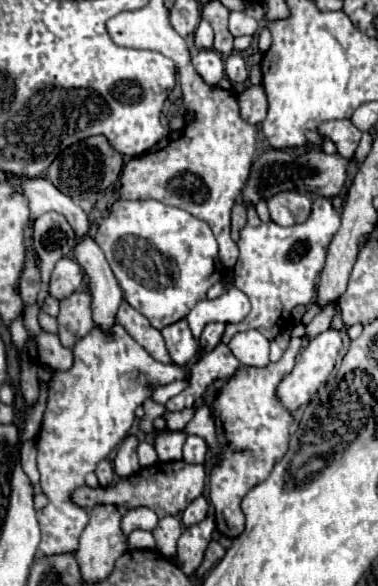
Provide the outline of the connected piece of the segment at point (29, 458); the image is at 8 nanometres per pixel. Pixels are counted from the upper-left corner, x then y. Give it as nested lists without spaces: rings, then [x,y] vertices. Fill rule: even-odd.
[[[27,440],[21,446],[21,464],[25,474],[29,476],[29,480],[33,484],[37,484],[37,464],[35,464],[35,456],[37,456],[37,442],[35,440]]]

